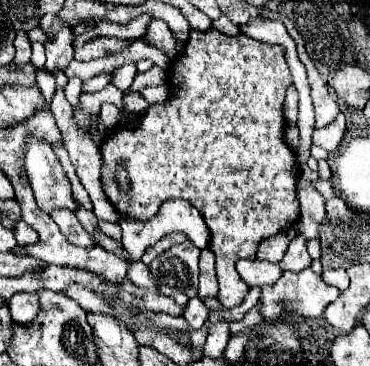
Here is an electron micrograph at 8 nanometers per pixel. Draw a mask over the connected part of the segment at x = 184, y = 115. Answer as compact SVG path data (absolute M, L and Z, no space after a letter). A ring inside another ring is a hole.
M215 28L205 32L191 30L183 56L169 66L169 84L175 96L163 104L151 104L147 112L137 118L137 128L115 128L103 140L103 190L117 212L133 220L151 220L165 200L183 198L191 202L203 214L211 232L209 248L217 256L217 298L223 308L235 308L249 292L249 286L235 270L235 262L241 258L255 258L261 240L291 228L299 218L299 164L295 152L283 140L283 100L291 86L285 50L283 46L263 44L243 34L227 36ZM119 162L125 164L131 192L121 192L117 184L115 172Z

